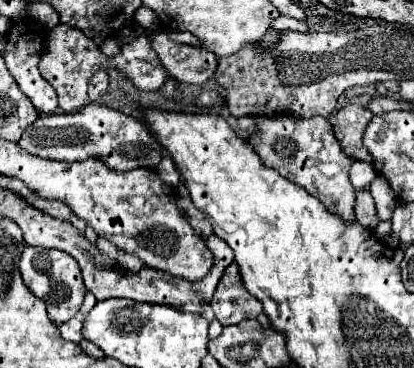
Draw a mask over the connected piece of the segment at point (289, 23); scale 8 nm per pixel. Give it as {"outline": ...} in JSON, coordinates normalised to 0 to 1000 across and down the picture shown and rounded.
{"outline":[[[674,43],[664,54],[664,82],[713,82],[713,87],[746,87],[746,71],[742,60],[727,60],[727,54],[713,54],[713,49],[698,49],[698,43]]]}

